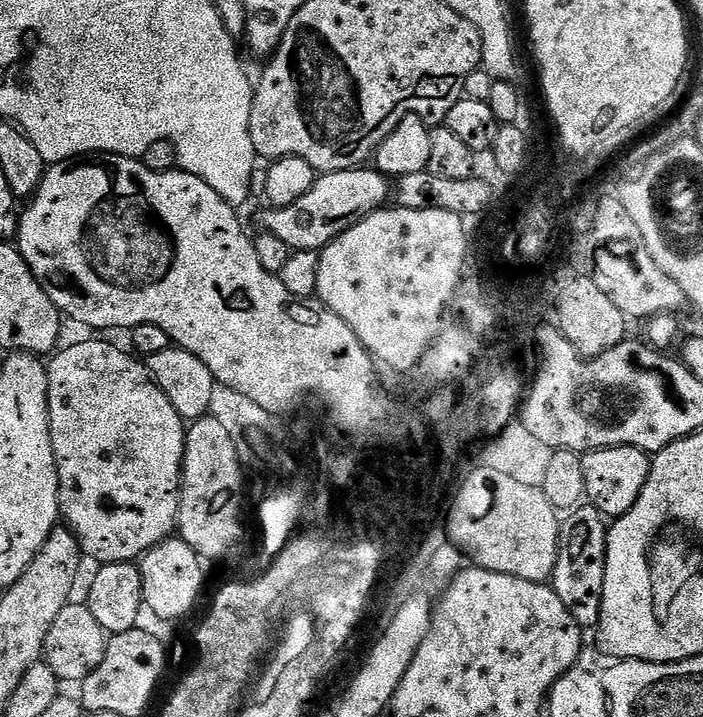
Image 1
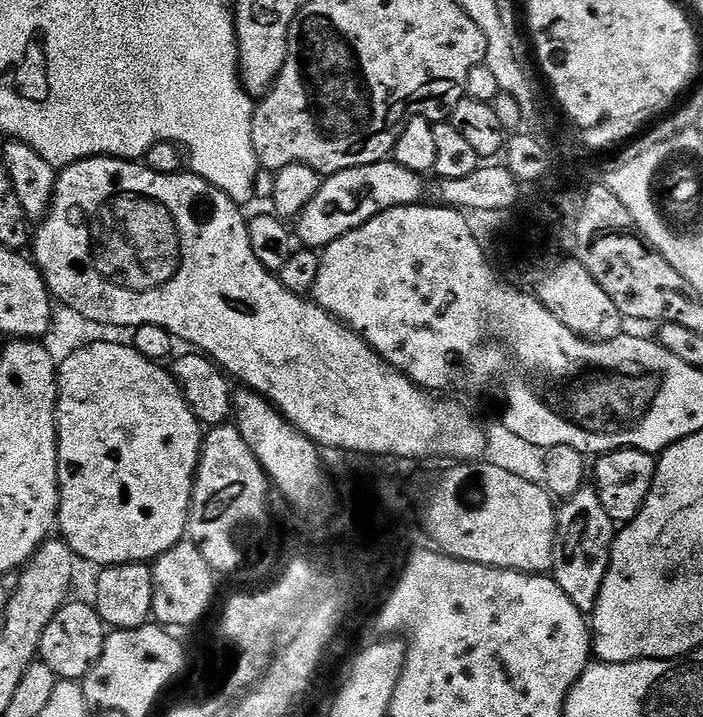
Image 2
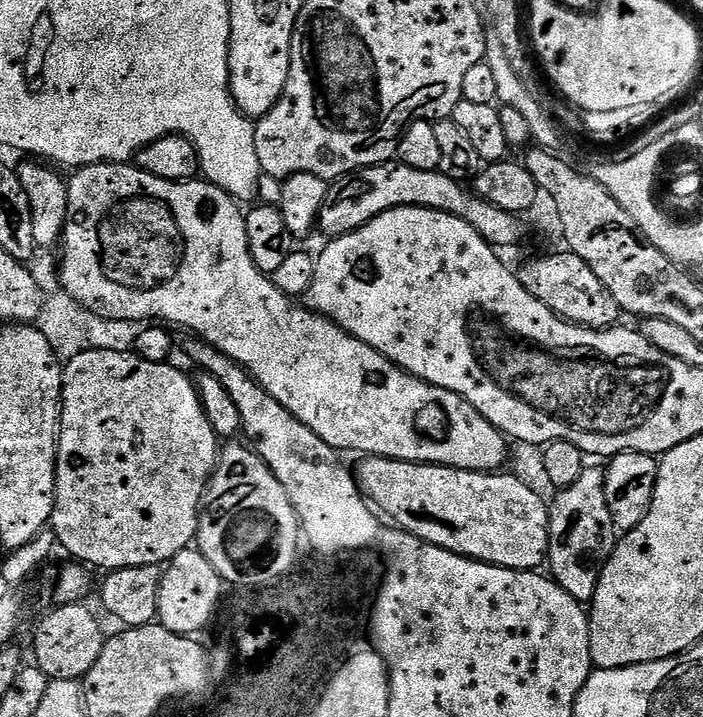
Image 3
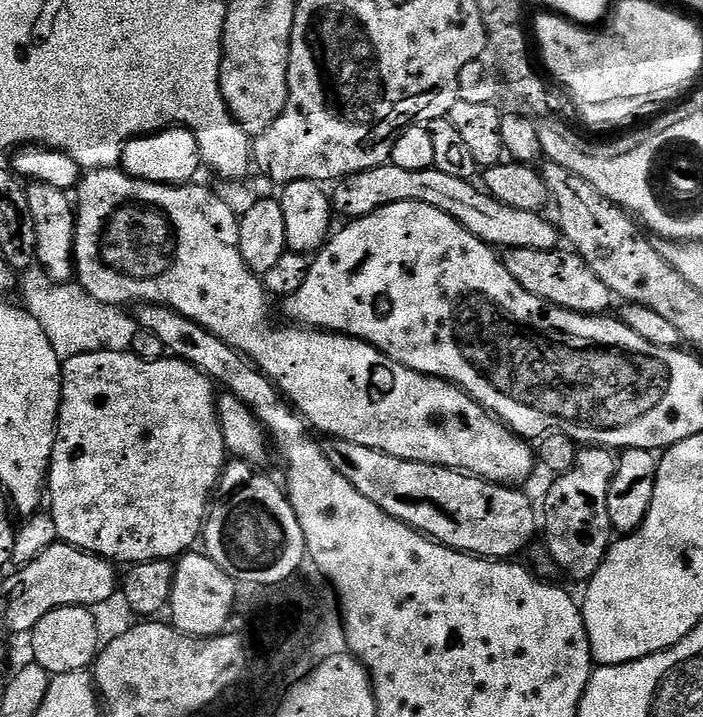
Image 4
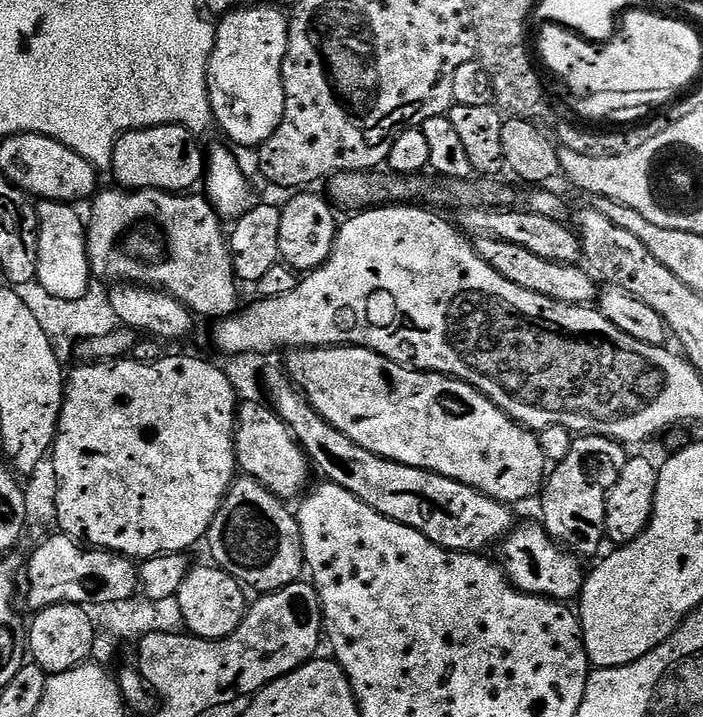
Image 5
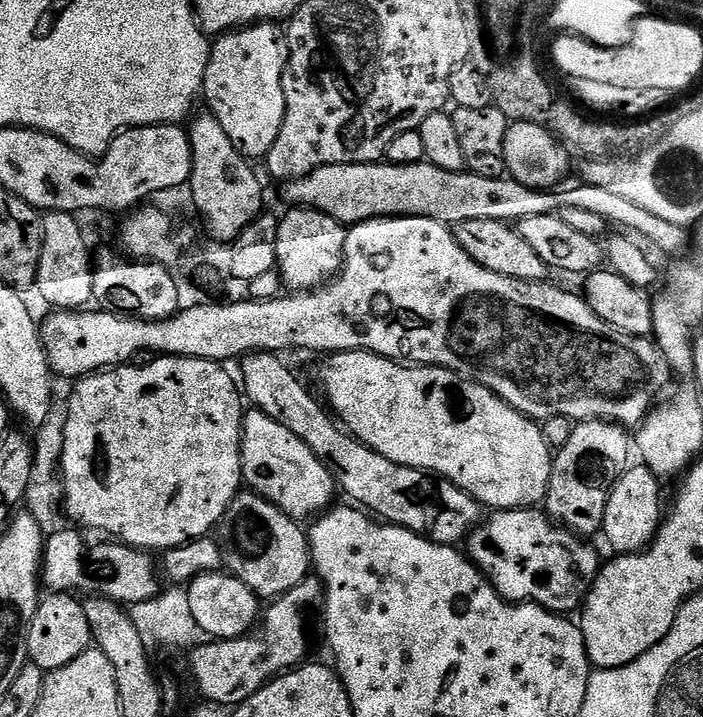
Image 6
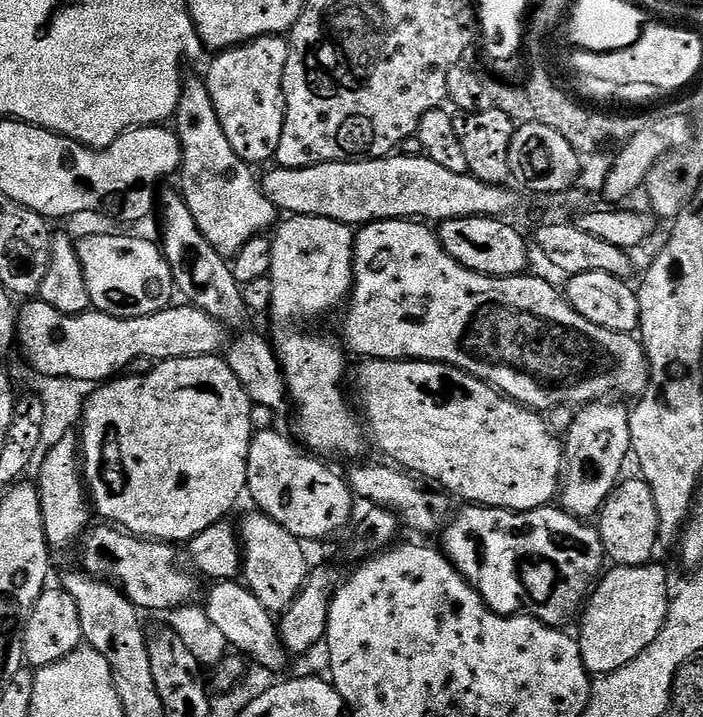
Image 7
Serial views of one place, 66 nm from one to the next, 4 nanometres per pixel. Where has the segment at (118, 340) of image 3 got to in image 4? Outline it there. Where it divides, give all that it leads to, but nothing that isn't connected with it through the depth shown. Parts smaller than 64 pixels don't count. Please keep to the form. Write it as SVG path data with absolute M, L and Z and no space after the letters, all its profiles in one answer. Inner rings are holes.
M69 285L46 286L32 289L26 296L24 306L41 323L50 346L53 346L61 362L82 353L104 349L109 352L124 352L131 349L140 327L129 311L120 309L117 305L100 303L83 290L74 292Z

